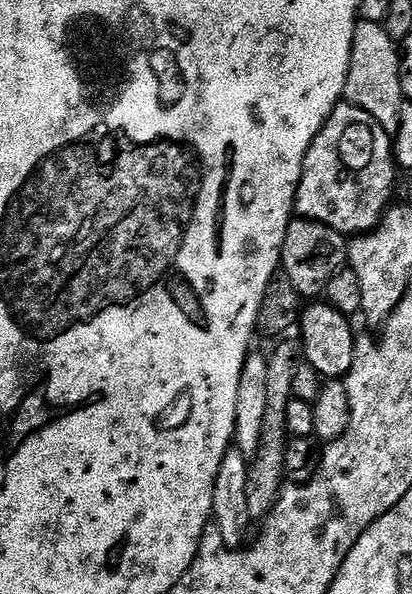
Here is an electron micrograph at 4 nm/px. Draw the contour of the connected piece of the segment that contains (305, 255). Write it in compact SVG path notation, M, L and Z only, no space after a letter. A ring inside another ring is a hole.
M297 217L290 223L281 250L280 270L283 275L285 271L284 278L296 289L298 296L305 298L306 295L309 301L324 296L331 279L341 272L348 261L349 248L346 236L340 235L327 225L316 223L310 219Z

